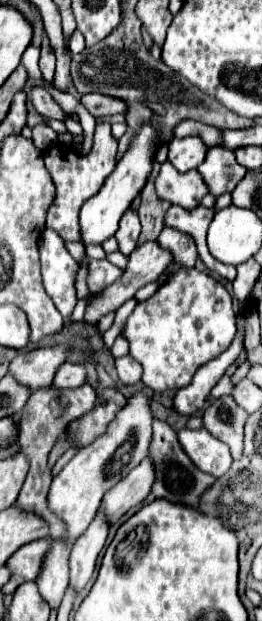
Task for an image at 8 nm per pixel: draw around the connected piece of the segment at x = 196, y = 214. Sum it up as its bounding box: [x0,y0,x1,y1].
[166,206,236,280]

